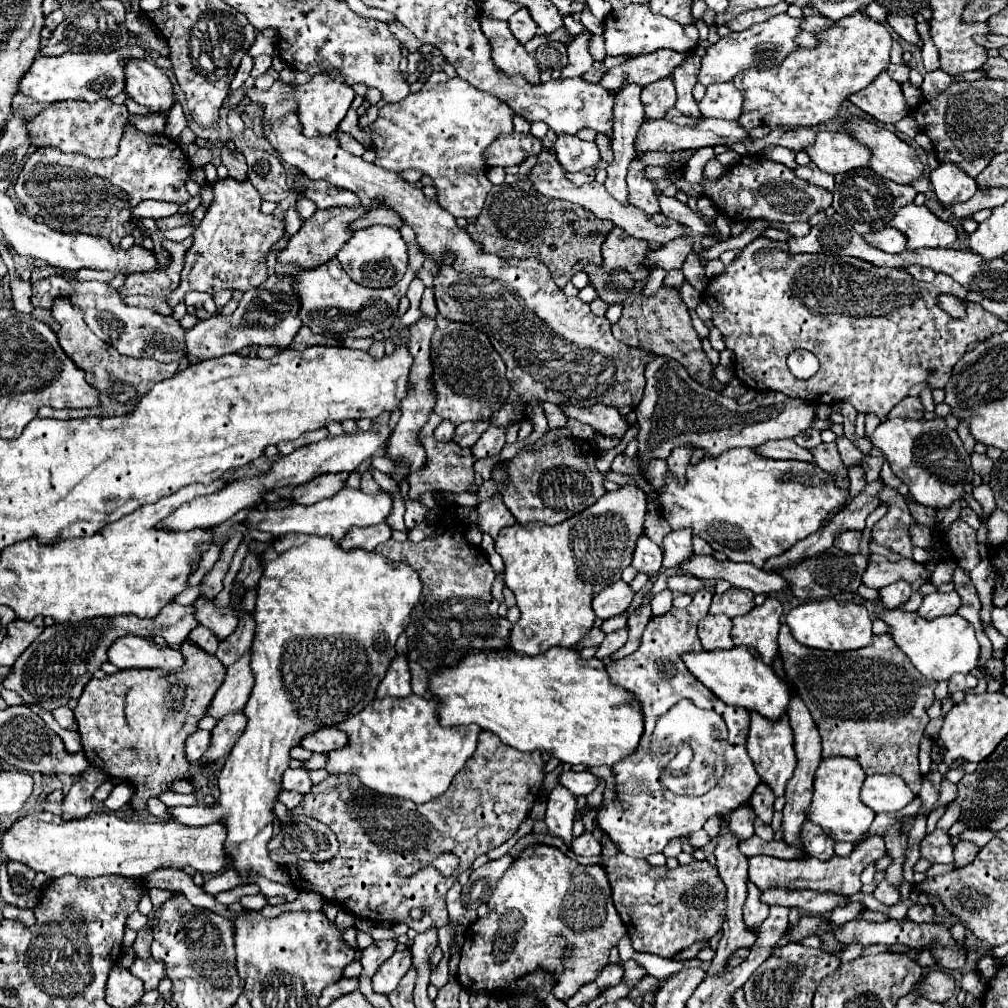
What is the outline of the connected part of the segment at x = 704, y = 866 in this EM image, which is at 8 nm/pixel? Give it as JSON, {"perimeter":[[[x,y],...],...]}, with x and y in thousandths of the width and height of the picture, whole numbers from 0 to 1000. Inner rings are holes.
{"perimeter":[[[616,844],[610,850],[596,848],[596,852],[608,882],[608,896],[622,920],[630,943],[666,949],[688,936],[703,934],[715,924],[721,880],[711,862],[701,854],[662,862],[646,860],[640,852],[622,850]]]}

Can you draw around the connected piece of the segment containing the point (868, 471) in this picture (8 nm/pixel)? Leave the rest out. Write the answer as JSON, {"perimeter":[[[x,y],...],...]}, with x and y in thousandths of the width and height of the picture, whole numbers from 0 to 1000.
{"perimeter":[[[858,453],[858,455],[856,455],[856,467],[858,467],[860,479],[872,475],[872,467],[874,467],[876,457],[878,457],[876,453]]]}

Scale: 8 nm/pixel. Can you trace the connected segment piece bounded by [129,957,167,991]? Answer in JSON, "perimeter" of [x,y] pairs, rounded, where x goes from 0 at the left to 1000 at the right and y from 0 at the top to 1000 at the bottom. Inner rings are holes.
{"perimeter":[[[138,949],[132,953],[132,957],[130,957],[128,963],[144,975],[144,983],[156,981],[158,975],[160,975],[160,971],[166,967],[162,955],[152,953],[152,951],[138,951]]]}

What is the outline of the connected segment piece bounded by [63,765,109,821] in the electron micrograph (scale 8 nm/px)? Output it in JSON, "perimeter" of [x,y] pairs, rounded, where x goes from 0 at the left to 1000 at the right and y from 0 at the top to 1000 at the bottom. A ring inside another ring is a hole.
{"perimeter":[[[88,761],[80,767],[78,775],[70,779],[68,787],[63,793],[63,813],[80,813],[90,807],[90,795],[92,787],[98,779],[102,779],[108,773],[106,767],[102,767],[98,761]]]}

